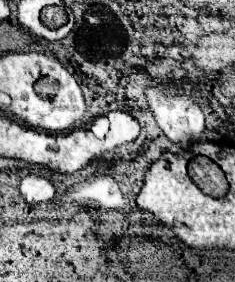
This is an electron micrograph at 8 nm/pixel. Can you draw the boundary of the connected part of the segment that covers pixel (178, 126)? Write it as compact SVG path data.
M148 86L144 92L148 106L162 132L176 144L188 146L190 138L200 138L204 132L204 114L200 106L186 94L164 92L158 86Z

